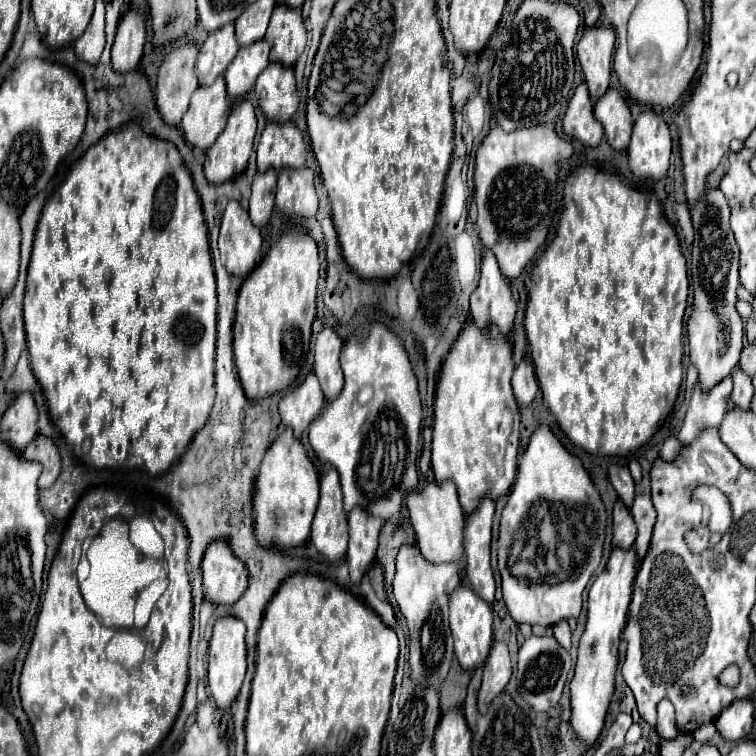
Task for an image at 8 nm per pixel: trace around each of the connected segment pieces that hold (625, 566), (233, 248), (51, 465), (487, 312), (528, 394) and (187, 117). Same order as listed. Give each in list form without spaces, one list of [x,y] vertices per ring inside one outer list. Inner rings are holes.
[[[613,549],[605,571],[589,589],[589,619],[579,641],[579,657],[575,665],[575,677],[571,681],[571,725],[575,729],[575,745],[587,751],[603,729],[609,699],[613,695],[615,669],[619,663],[617,647],[625,629],[627,609],[631,603],[631,587],[637,575],[637,555],[633,549]]]
[[[229,201],[219,233],[221,261],[231,275],[245,277],[259,261],[261,231],[249,221],[247,209],[239,201]]]
[[[43,435],[35,437],[23,451],[23,457],[29,461],[39,461],[43,465],[43,473],[39,477],[39,489],[47,489],[55,483],[61,471],[61,455],[53,439],[43,437]]]
[[[489,249],[483,253],[481,277],[471,295],[471,317],[479,327],[495,323],[503,335],[509,335],[515,319],[515,301],[509,291],[509,279],[501,273],[497,259]]]
[[[521,361],[515,367],[511,387],[513,387],[513,393],[521,405],[529,405],[535,399],[535,393],[539,391],[539,383],[535,377],[535,369],[529,361]]]
[[[219,75],[213,85],[201,85],[191,97],[191,105],[183,115],[181,129],[185,139],[199,149],[209,149],[217,135],[225,129],[231,111],[231,101],[227,99],[225,79]]]

